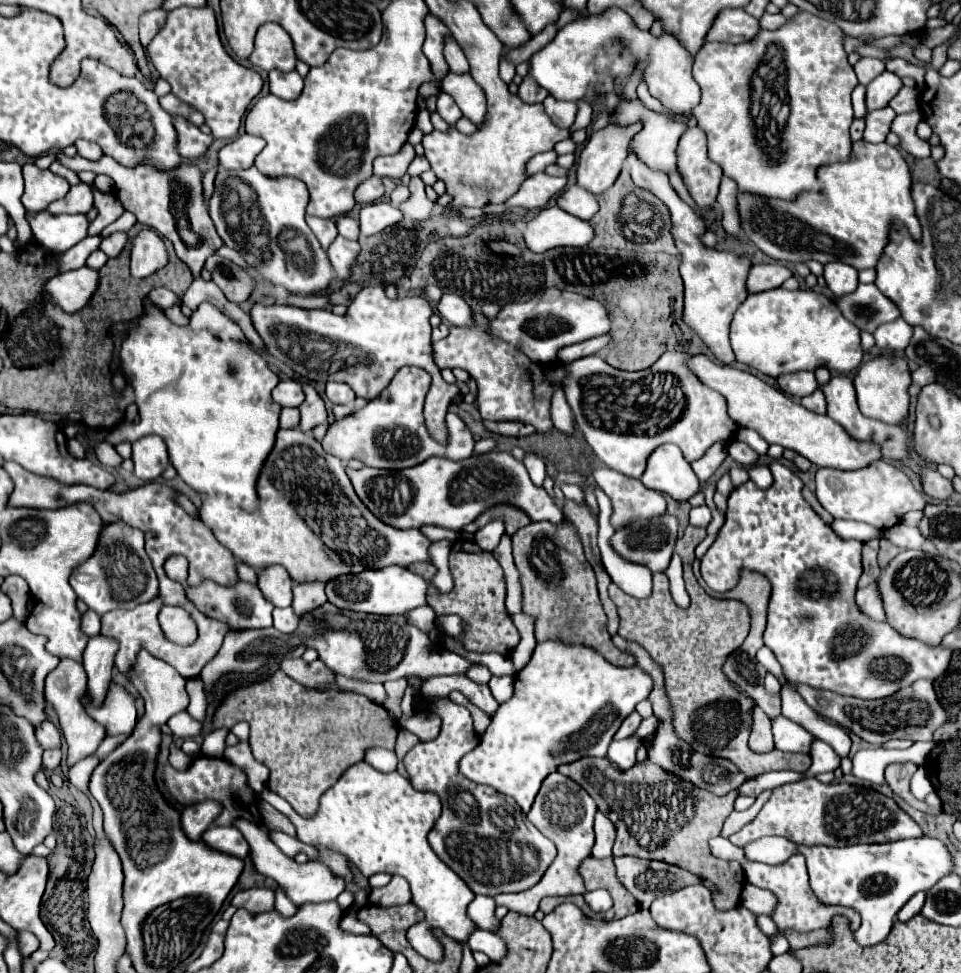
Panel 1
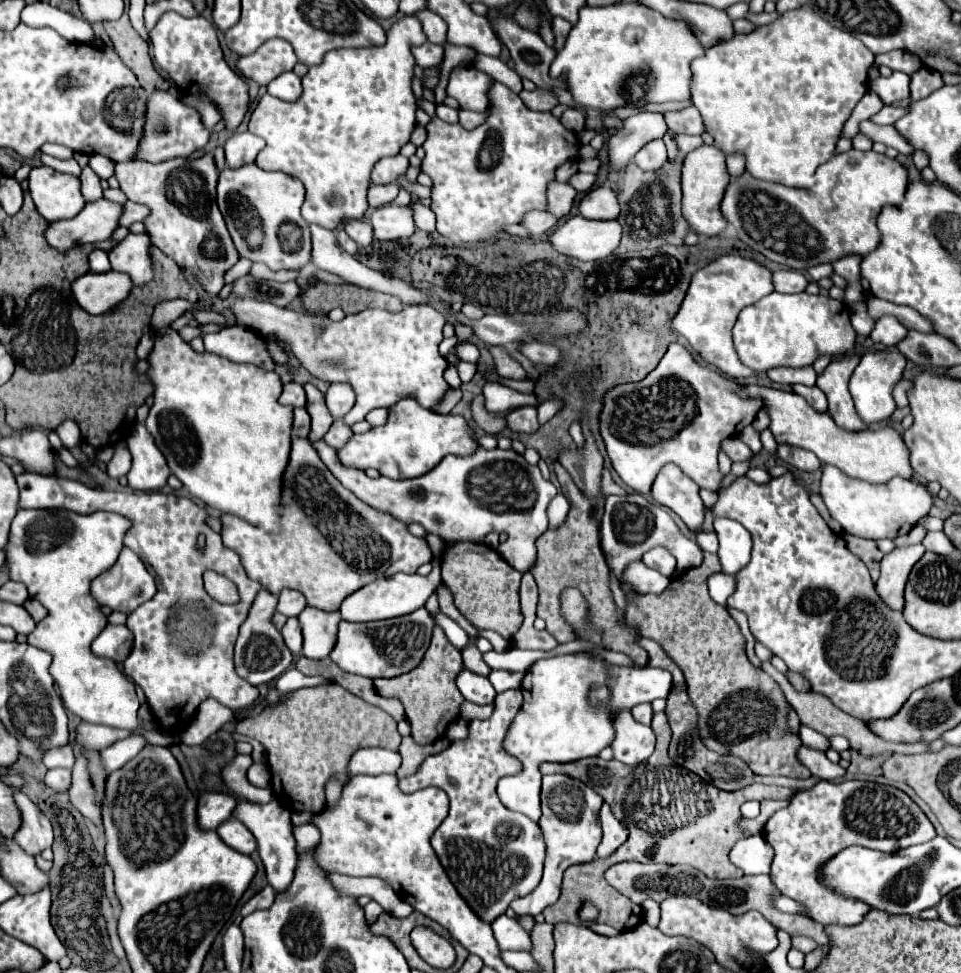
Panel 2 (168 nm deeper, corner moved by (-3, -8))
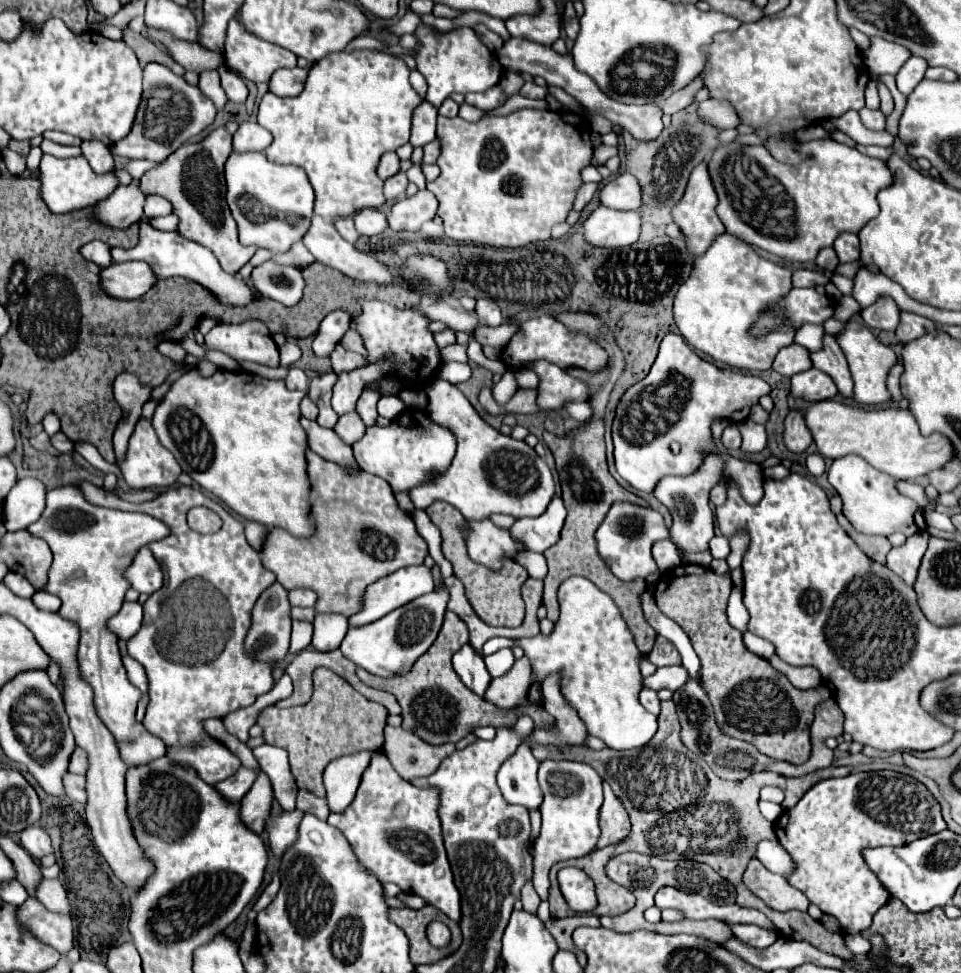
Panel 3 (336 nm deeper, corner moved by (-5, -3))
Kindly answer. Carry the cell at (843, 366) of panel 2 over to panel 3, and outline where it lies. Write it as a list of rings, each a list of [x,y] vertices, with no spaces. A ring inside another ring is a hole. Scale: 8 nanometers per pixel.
[[[833,336],[823,338],[823,350],[813,352],[811,354],[811,362],[817,370],[829,374],[839,390],[839,394],[843,398],[851,398],[853,396],[853,380],[849,376],[849,368],[847,368],[847,360],[843,356],[841,346],[837,344],[837,340]]]

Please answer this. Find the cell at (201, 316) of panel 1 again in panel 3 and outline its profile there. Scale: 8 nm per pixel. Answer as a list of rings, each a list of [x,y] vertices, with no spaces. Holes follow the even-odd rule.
[[[259,320],[243,324],[217,324],[205,336],[205,348],[221,350],[235,360],[277,368],[279,352],[267,326]]]

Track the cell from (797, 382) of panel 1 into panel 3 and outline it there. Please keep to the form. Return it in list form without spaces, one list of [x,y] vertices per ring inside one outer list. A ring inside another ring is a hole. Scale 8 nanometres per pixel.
[[[793,342],[785,348],[781,348],[773,360],[773,370],[783,374],[783,376],[793,376],[797,372],[803,372],[803,370],[809,370],[813,364],[811,364],[811,358],[809,358],[809,350],[803,348],[801,344]]]

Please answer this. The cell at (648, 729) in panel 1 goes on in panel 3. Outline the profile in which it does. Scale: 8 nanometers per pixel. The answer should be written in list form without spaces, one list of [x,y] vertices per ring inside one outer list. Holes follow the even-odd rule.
[[[581,576],[567,578],[557,592],[561,616],[551,636],[537,634],[523,640],[491,638],[483,646],[483,654],[493,654],[501,648],[521,646],[531,660],[537,678],[557,672],[561,674],[561,692],[587,724],[591,736],[601,738],[613,750],[643,748],[657,732],[657,718],[647,714],[639,704],[641,674],[639,656],[631,632],[619,614],[613,600],[601,592],[591,580]]]

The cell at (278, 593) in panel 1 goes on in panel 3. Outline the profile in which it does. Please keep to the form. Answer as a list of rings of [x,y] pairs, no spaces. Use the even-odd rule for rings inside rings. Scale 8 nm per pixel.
[[[295,588],[289,590],[289,602],[291,606],[313,606],[317,600],[317,594],[307,588]]]

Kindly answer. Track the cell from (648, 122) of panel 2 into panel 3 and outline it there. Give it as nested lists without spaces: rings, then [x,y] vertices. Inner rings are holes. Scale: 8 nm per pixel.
[[[697,76],[697,80],[693,80],[687,88],[671,94],[671,96],[661,104],[661,112],[671,116],[671,114],[687,108],[687,106],[693,102],[693,96],[695,96],[695,92],[697,92],[699,88],[701,88],[701,76]]]

